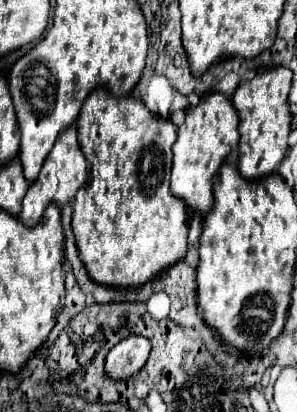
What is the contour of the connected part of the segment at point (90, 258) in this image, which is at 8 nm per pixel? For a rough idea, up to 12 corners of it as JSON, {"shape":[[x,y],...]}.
{"shape":[[95,89],[71,203],[99,285],[139,289],[187,253],[169,191],[177,127]]}

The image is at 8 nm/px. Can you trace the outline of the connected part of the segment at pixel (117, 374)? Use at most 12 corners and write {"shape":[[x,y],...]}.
{"shape":[[139,335],[119,341],[105,359],[111,379],[143,369],[149,341]]}

